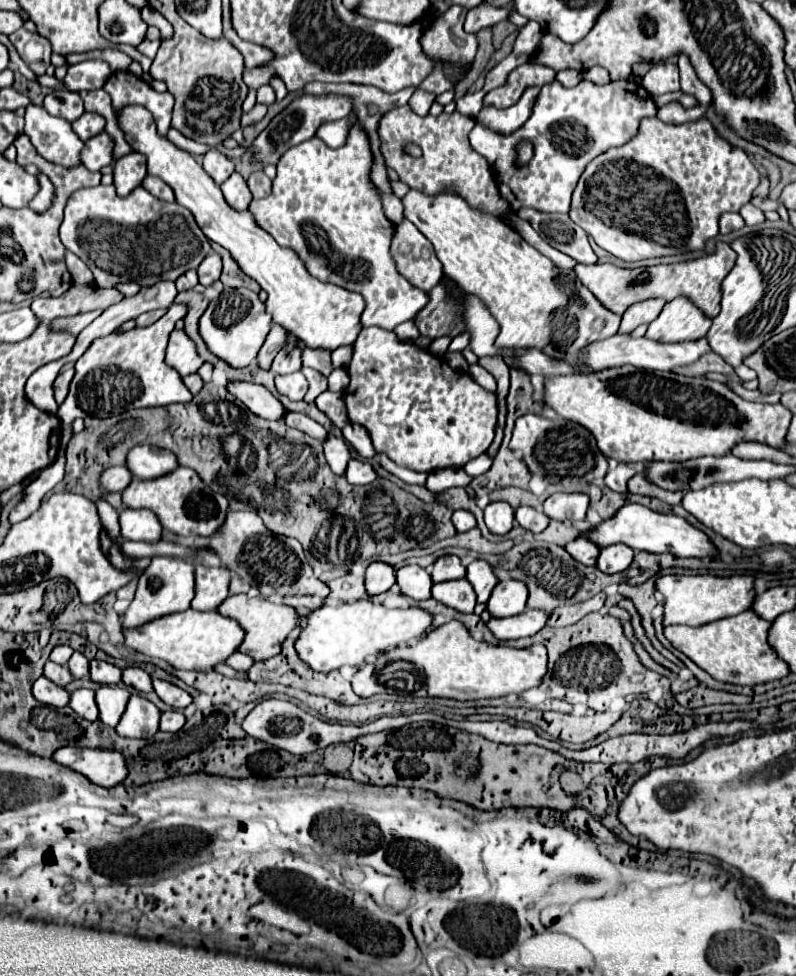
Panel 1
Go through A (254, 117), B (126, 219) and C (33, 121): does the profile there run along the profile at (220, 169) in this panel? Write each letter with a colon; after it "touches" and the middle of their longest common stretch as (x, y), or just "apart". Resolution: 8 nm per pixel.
A: apart
B: apart
C: apart

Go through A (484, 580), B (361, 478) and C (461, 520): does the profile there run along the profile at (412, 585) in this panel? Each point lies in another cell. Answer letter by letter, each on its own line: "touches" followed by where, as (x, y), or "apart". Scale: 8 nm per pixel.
A: apart
B: apart
C: apart

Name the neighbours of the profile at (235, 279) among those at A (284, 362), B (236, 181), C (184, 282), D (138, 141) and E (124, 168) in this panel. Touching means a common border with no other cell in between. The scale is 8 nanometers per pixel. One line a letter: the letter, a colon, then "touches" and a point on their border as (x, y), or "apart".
A: apart
B: apart
C: apart
D: touches (239, 265)
E: apart

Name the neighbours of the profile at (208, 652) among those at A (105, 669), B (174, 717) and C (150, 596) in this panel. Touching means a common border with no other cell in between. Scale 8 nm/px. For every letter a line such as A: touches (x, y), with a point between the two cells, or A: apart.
A: apart
B: apart
C: touches (155, 618)

